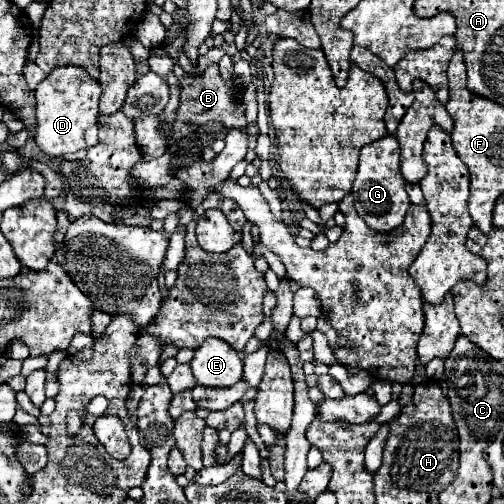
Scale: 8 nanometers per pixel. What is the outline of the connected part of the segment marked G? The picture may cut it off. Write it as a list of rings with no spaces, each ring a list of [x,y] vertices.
[[[384,136],[360,150],[360,166],[356,172],[352,196],[356,212],[372,230],[392,232],[404,222],[406,210],[410,208],[410,200],[404,186],[406,180],[400,174],[400,146],[394,136]]]

